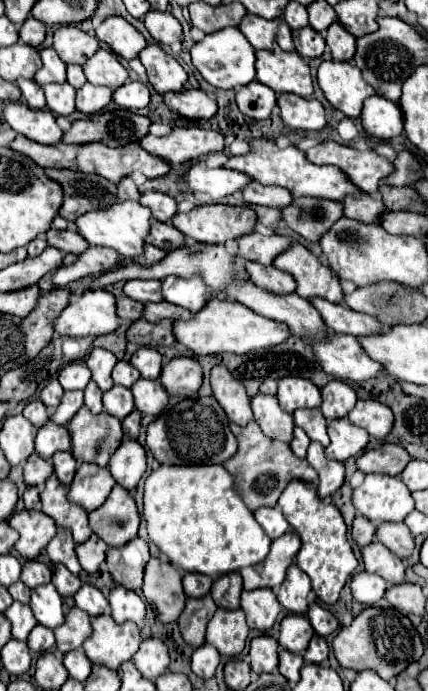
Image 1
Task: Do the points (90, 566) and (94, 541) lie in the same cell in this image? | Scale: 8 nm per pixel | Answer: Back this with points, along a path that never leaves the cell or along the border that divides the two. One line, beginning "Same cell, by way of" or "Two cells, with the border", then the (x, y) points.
Same cell, by way of (88, 554)

